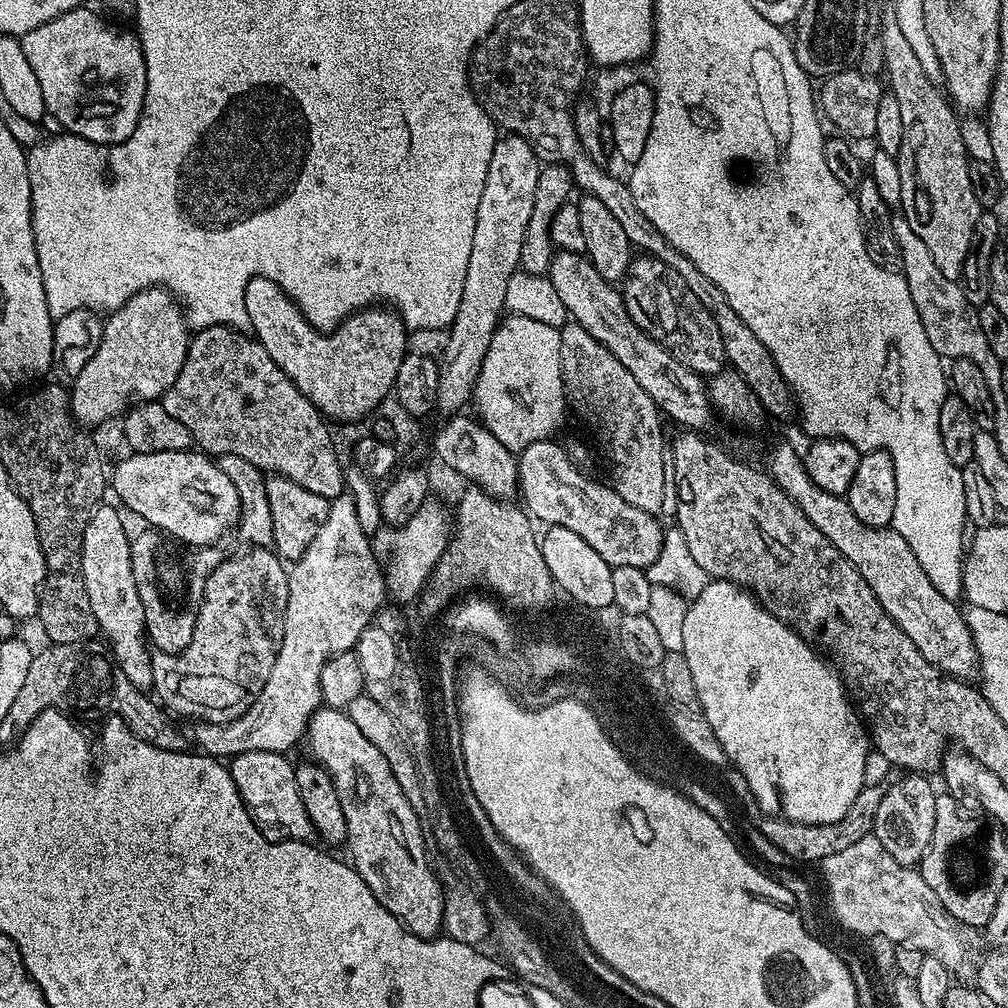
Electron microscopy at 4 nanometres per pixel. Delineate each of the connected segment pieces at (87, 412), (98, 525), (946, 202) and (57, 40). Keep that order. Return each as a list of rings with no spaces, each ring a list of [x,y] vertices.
[[[153,286],[143,288],[138,294],[134,294],[128,299],[122,307],[116,309],[104,320],[104,333],[98,342],[98,350],[94,350],[94,358],[90,358],[90,362],[86,362],[86,366],[82,369],[82,374],[78,374],[76,381],[70,386],[70,407],[72,416],[76,419],[77,424],[81,426],[92,426],[88,424],[104,424],[107,420],[112,420],[121,415],[133,402],[156,402],[163,397],[166,390],[170,390],[170,386],[174,386],[174,378],[178,378],[178,370],[182,370],[182,362],[186,362],[186,350],[190,339],[190,325],[184,318],[184,313],[176,299],[167,288]]]
[[[103,504],[92,509],[82,534],[82,582],[86,586],[86,598],[90,598],[90,610],[94,610],[96,627],[102,636],[104,632],[103,639],[115,666],[133,686],[148,690],[152,688],[152,652],[146,624],[144,628],[146,606],[140,601],[138,586],[134,582],[132,540],[124,529],[121,509]]]
[[[892,6],[880,12],[880,48],[884,51],[884,72],[888,75],[889,84],[887,87],[890,94],[898,98],[898,110],[902,110],[902,150],[895,157],[898,174],[902,178],[899,211],[906,218],[906,222],[910,222],[910,230],[914,230],[914,234],[918,234],[918,238],[922,238],[922,243],[930,250],[938,270],[942,270],[946,278],[959,281],[960,275],[964,273],[966,254],[970,250],[970,238],[974,238],[974,222],[978,222],[982,211],[982,205],[970,184],[970,157],[960,129],[961,117],[956,117],[957,109],[938,87],[937,81],[930,79],[926,70],[922,70],[922,62],[918,62],[910,42],[898,27],[896,9]]]
[[[85,6],[75,8],[21,37],[23,53],[37,75],[47,113],[56,116],[65,133],[81,136],[95,144],[120,144],[134,134],[144,109],[146,62],[135,31],[115,28]]]

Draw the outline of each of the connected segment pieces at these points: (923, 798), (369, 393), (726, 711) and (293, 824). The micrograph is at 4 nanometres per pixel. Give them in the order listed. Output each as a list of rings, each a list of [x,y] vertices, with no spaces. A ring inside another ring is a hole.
[[[927,775],[901,776],[904,776],[901,780],[893,779],[885,787],[882,802],[878,802],[871,835],[876,836],[882,846],[886,846],[894,862],[916,866],[919,865],[922,854],[926,854],[926,846],[930,846],[930,834],[934,834],[934,802],[938,792],[937,789],[932,789],[932,784],[928,781],[931,779]]]
[[[256,276],[246,286],[244,291],[244,301],[246,302],[246,314],[248,315],[248,328],[251,335],[261,346],[266,350],[266,354],[270,354],[270,358],[274,358],[274,362],[278,362],[278,366],[286,374],[286,378],[290,378],[290,382],[294,382],[294,386],[298,386],[298,390],[302,390],[304,397],[309,400],[315,408],[320,411],[321,416],[332,420],[360,420],[363,416],[371,417],[373,413],[377,411],[376,407],[383,402],[384,399],[389,399],[390,393],[396,387],[396,379],[398,378],[398,366],[402,366],[404,357],[409,351],[408,349],[408,337],[409,329],[404,326],[404,319],[400,317],[400,313],[395,310],[389,310],[384,306],[369,306],[361,311],[353,312],[351,316],[347,316],[345,320],[333,328],[330,332],[321,332],[312,325],[305,316],[300,312],[300,308],[297,307],[290,297],[288,297],[284,291],[278,287],[278,285],[270,278],[265,276]]]
[[[712,580],[703,596],[694,598],[686,610],[686,623],[682,629],[682,642],[684,643],[684,657],[690,662],[690,670],[694,677],[694,686],[698,686],[700,699],[700,712],[710,722],[710,730],[714,730],[714,738],[722,744],[727,763],[735,771],[746,778],[748,789],[754,794],[758,806],[769,816],[783,816],[785,820],[802,822],[803,824],[829,824],[838,822],[850,810],[854,798],[866,786],[866,758],[870,751],[870,737],[868,729],[853,701],[850,699],[840,673],[835,667],[809,641],[801,638],[794,629],[788,627],[768,611],[751,592],[739,588],[729,580]]]
[[[250,750],[246,754],[231,757],[227,770],[234,778],[234,786],[238,786],[238,794],[252,815],[256,828],[267,840],[302,840],[305,842],[313,839],[312,823],[306,814],[306,806],[302,806],[302,798],[298,794],[296,774],[293,761],[288,761],[287,755],[270,750]]]

